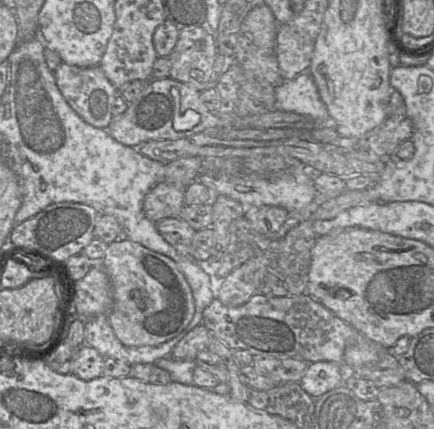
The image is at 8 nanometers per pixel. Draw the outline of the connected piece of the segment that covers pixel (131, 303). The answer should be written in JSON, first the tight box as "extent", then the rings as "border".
{"extent":[102,239,195,346],"border":[[[117,239],[108,245],[102,266],[110,278],[113,292],[108,320],[115,336],[125,346],[161,345],[180,334],[193,319],[195,304],[191,288],[168,256],[137,242]]]}

